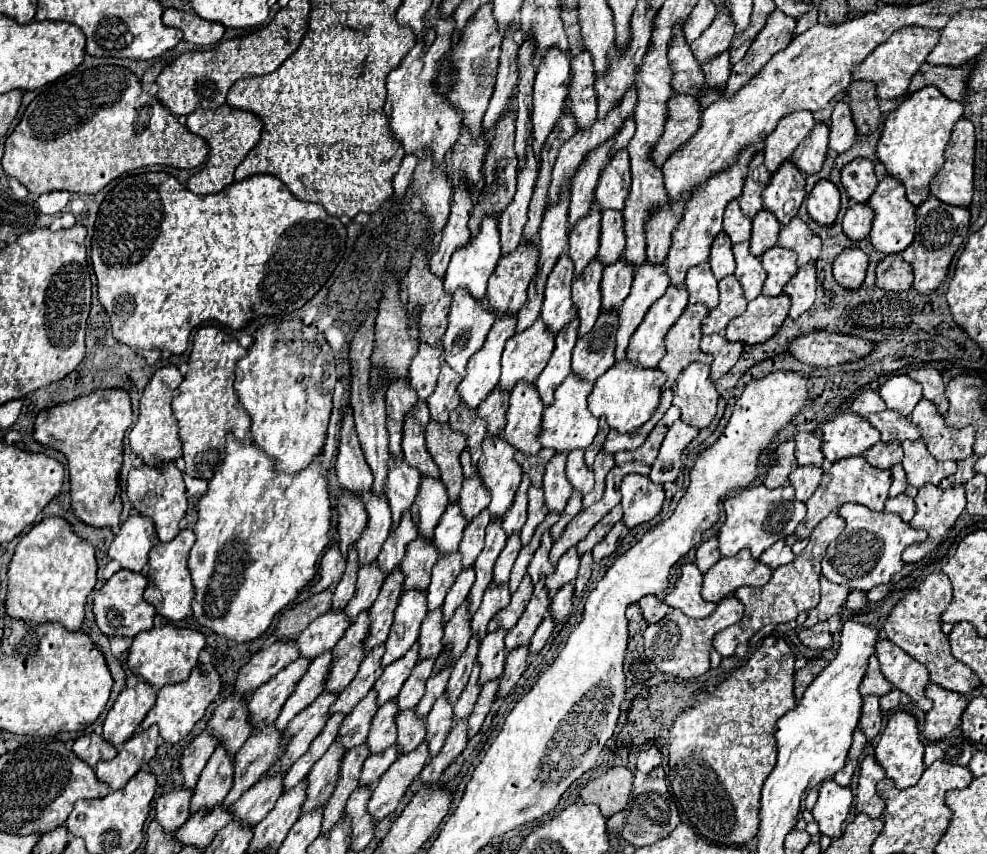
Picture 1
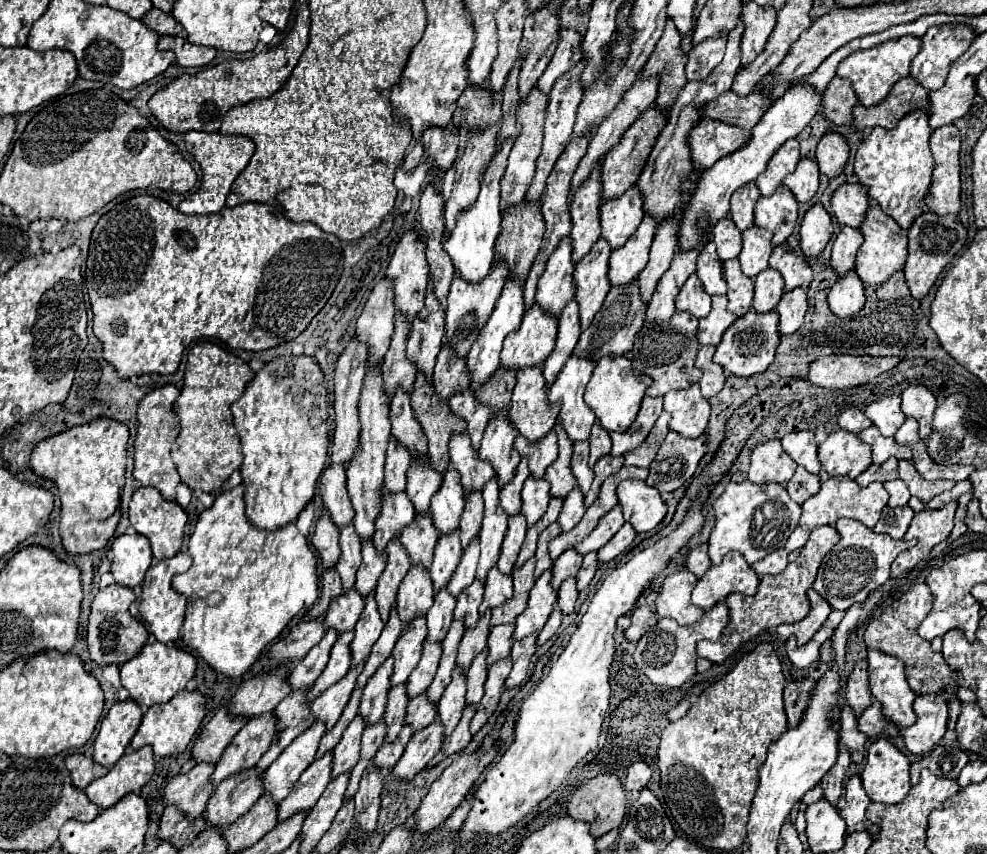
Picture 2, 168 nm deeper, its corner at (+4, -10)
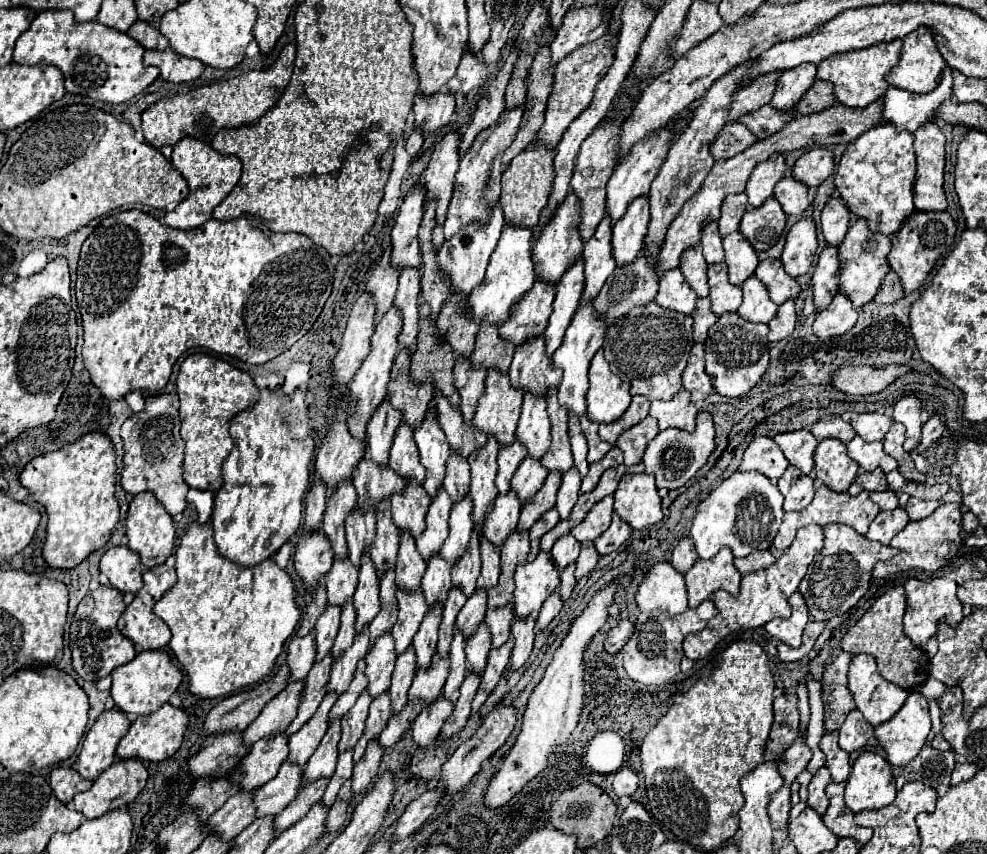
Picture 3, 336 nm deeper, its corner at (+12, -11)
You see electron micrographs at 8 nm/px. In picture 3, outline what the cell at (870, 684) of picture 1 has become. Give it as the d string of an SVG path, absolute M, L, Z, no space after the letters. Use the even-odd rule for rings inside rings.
M842 652L828 666L824 666L820 684L822 684L822 700L824 700L824 730L836 732L840 730L844 716L854 710L854 700L850 690L846 688L846 672L850 666L850 654Z

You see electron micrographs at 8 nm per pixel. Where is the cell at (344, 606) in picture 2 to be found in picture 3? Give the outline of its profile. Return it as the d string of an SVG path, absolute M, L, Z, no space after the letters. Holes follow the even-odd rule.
M334 558L330 572L324 574L328 588L328 602L342 606L346 600L354 596L358 578L358 566L354 566L348 558Z

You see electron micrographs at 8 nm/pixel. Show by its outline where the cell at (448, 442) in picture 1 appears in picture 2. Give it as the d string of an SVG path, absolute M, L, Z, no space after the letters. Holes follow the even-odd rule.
M422 375L416 377L410 401L414 415L428 437L430 467L442 475L450 463L448 443L452 435L466 431L466 421L458 419L456 415L450 415L448 403L438 403L434 399L434 391L430 391L430 383L426 383Z

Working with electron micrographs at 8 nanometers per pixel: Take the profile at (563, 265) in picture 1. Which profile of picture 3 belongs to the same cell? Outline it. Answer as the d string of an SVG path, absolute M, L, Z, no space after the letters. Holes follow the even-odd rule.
M568 194L564 198L564 202L554 210L554 216L548 220L548 224L540 230L540 236L534 242L534 262L536 262L536 274L550 282L550 284L558 284L560 276L566 272L566 268L570 264L574 264L574 260L582 254L582 238L578 236L578 222L580 222L580 200L576 198L576 194Z

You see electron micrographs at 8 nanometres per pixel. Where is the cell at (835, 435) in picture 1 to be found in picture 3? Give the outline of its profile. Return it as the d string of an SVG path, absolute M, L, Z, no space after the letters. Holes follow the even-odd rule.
M822 440L814 450L816 478L834 492L846 492L858 476L858 464L846 454L840 440Z

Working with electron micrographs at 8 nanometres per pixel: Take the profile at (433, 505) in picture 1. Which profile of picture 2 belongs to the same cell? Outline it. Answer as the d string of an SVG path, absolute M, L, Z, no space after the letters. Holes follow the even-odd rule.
M412 453L412 465L410 465L410 475L406 483L406 493L408 499L412 501L416 513L426 515L430 509L430 499L436 495L436 491L442 485L442 477L436 471L430 471L428 463L420 465L416 461L416 455Z

